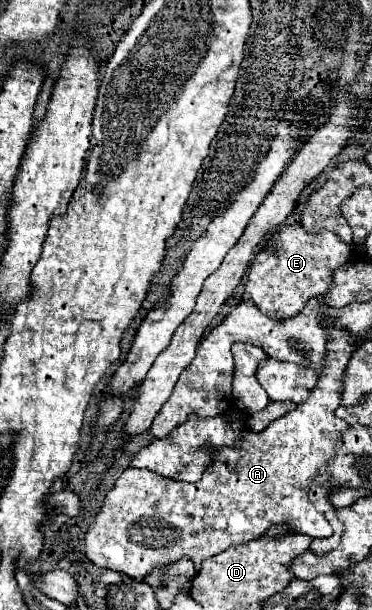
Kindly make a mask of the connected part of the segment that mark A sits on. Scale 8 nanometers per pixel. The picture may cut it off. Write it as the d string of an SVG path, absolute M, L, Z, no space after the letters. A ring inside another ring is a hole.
M331 318L323 320L321 324L329 330L323 374L319 376L311 396L295 410L269 424L263 432L245 430L245 434L235 442L233 448L217 448L211 454L211 464L205 468L201 480L195 484L163 480L153 472L135 468L127 468L119 476L85 534L85 556L95 566L141 580L147 576L147 572L151 572L151 568L157 568L159 564L171 564L171 560L179 560L179 556L189 556L195 564L195 570L199 570L203 560L207 560L209 556L263 536L271 524L287 522L299 534L307 534L311 538L327 538L333 534L331 524L309 502L309 484L315 478L319 464L335 456L335 440L347 428L345 420L339 420L335 416L335 408L341 406L343 372L351 358L355 336L351 336L351 332L347 330L335 328Z

